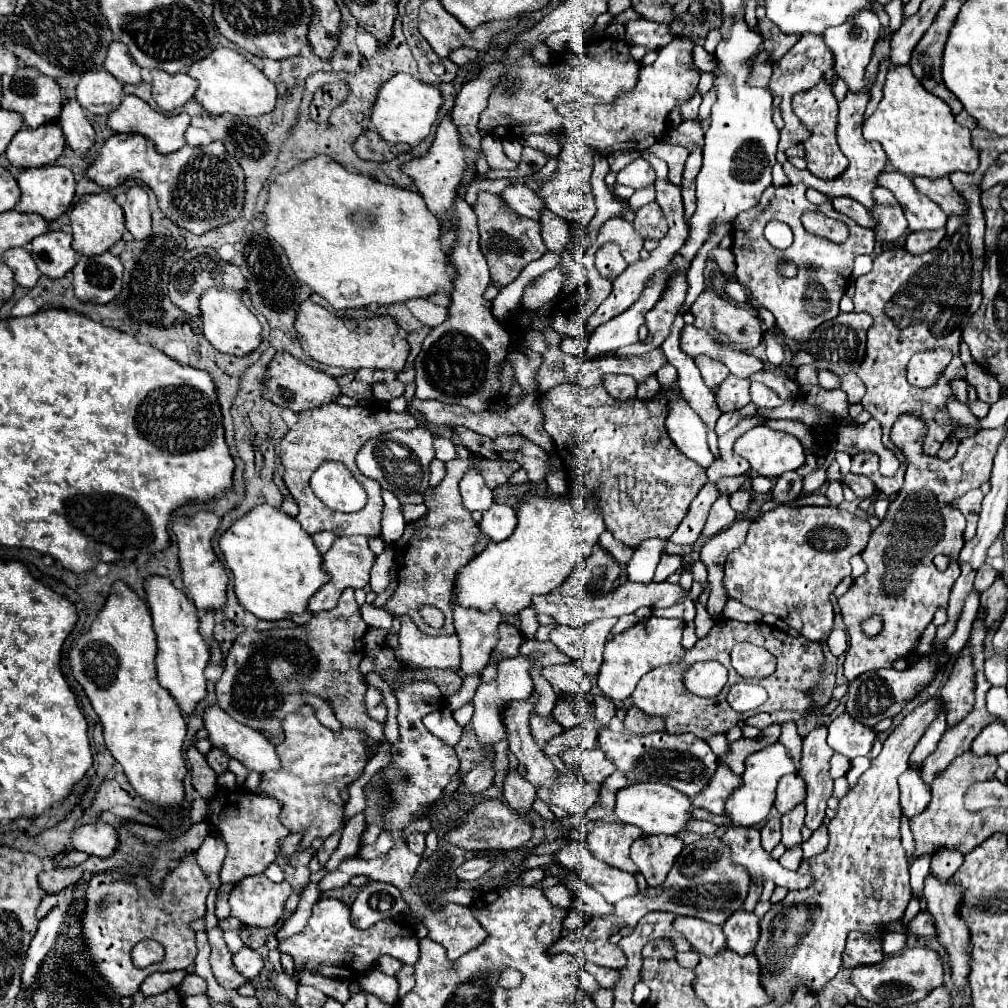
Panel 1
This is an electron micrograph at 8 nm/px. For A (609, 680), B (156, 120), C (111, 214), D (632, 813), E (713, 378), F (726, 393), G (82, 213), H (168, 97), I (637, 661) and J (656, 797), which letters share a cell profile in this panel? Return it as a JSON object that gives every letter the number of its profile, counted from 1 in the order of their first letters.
{"A":1,"B":2,"C":3,"D":4,"E":5,"F":6,"G":3,"H":7,"I":1,"J":4}

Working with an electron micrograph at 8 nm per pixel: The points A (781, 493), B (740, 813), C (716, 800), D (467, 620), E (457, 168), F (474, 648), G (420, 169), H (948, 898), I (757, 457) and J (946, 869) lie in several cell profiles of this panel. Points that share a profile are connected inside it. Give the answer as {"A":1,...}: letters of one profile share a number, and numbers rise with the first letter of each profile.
{"A":1,"B":2,"C":3,"D":4,"E":5,"F":4,"G":5,"H":6,"I":7,"J":8}

